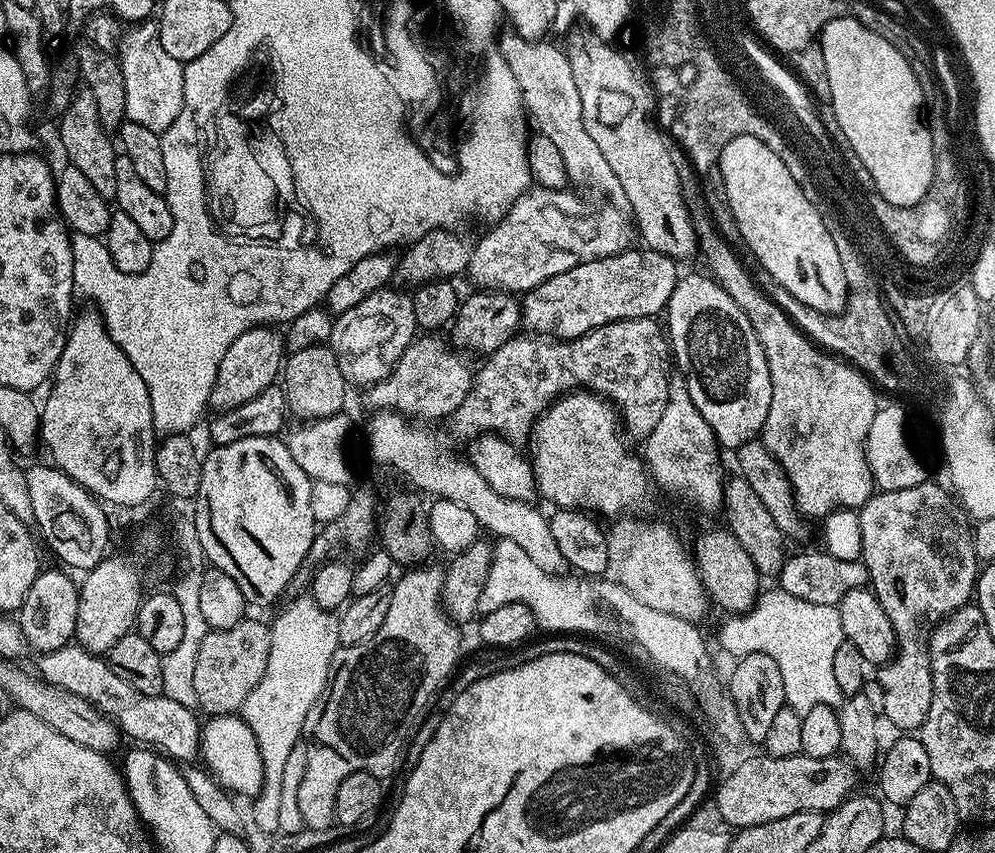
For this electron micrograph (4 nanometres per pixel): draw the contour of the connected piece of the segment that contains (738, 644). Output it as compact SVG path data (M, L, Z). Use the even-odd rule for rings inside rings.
M778 586L761 591L756 604L748 611L732 614L720 628L720 644L732 658L751 652L770 654L782 673L784 703L804 717L814 706L839 709L845 697L834 679L834 653L842 646L844 631L837 605L818 606L818 602L802 602L794 594L786 594Z

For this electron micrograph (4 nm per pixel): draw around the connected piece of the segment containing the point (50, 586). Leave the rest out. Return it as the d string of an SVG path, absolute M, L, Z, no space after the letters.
M45 567L36 575L34 586L30 586L30 594L26 594L22 606L18 609L18 623L24 635L25 645L31 651L33 648L36 654L64 648L67 644L73 643L76 635L80 589L77 581L72 581L67 576L67 571L56 568Z

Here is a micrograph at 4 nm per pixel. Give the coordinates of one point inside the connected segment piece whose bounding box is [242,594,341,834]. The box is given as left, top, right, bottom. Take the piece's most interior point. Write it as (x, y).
(303, 640)

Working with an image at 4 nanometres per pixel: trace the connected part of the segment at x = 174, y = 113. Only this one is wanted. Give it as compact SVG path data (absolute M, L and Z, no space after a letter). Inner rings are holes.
M140 22L129 28L132 29L121 35L118 45L118 63L126 88L126 119L163 134L182 110L184 64L166 54L155 23Z

